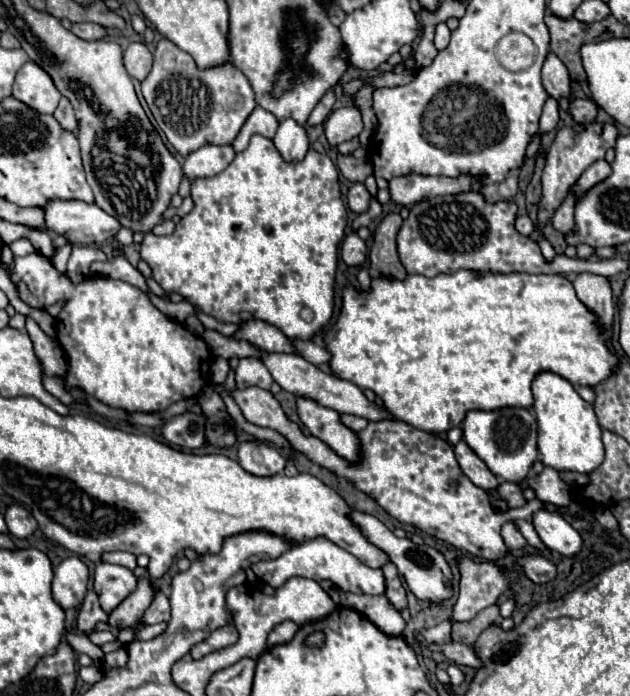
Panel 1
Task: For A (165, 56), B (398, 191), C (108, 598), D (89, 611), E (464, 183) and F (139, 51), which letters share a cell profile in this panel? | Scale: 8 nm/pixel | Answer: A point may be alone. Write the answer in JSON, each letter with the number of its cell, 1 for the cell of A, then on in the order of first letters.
{"A":1,"B":2,"C":3,"D":4,"E":2,"F":5}

